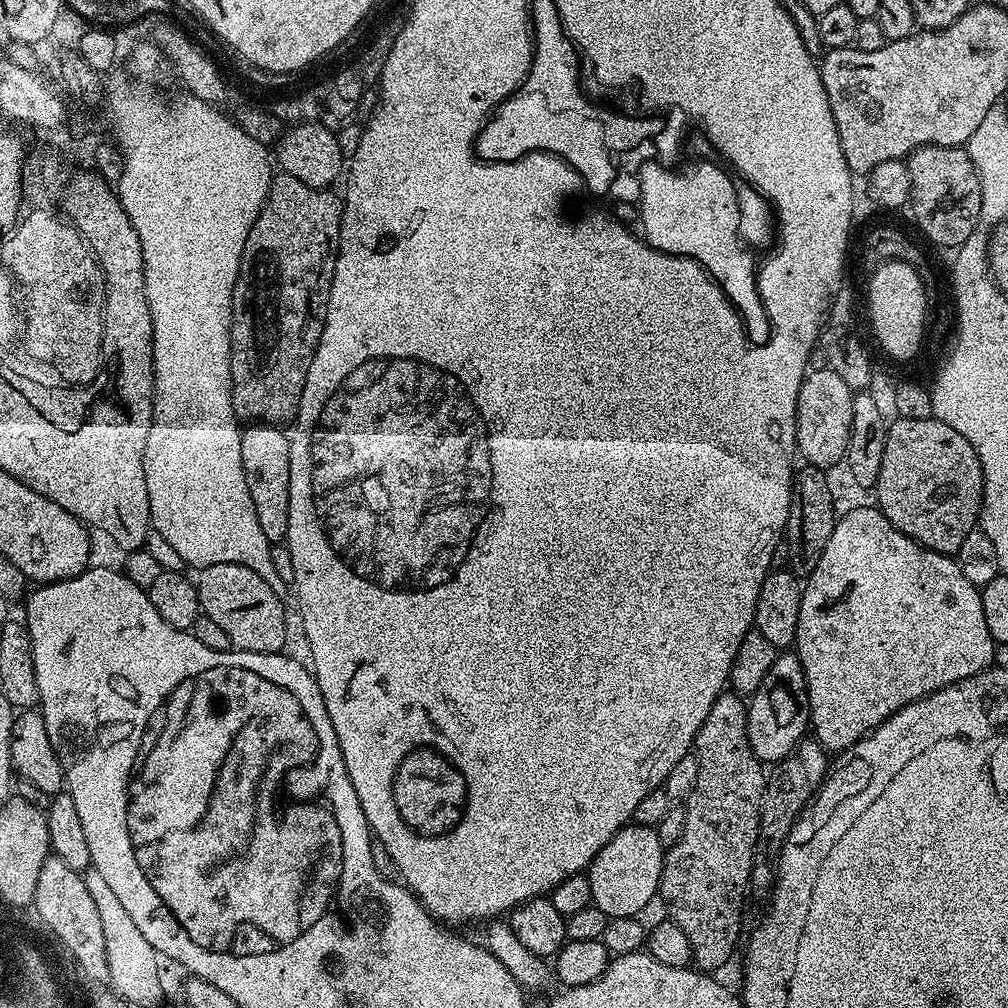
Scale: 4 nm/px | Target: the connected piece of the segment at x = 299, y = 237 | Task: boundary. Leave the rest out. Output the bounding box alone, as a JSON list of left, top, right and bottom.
[230,174,342,426]

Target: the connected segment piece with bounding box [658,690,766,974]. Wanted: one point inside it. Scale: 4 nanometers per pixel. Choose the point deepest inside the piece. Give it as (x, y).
(704, 876)

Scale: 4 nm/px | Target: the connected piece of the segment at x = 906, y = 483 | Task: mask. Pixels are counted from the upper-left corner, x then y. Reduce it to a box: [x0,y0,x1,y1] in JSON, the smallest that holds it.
[874,418,984,554]

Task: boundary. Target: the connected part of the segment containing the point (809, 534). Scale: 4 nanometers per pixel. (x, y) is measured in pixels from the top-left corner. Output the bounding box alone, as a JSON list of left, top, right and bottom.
[786,466,838,578]

